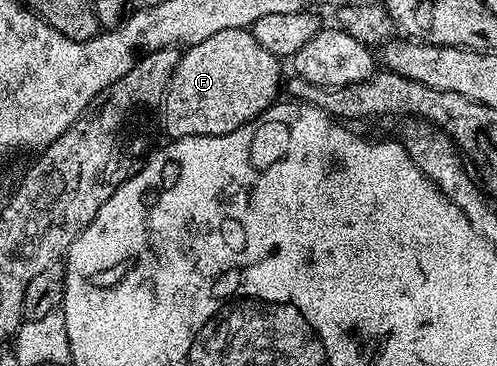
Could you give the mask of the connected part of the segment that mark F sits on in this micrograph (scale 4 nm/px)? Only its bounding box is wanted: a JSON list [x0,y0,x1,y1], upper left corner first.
[162,27,282,140]

